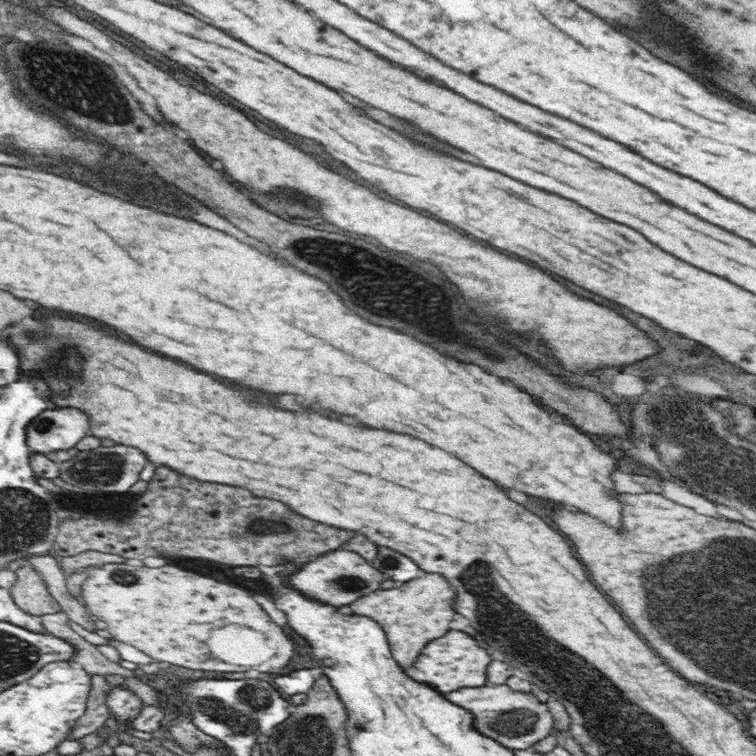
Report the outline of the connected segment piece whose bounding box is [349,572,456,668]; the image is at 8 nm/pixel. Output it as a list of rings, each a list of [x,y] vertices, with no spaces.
[[[422,572],[422,574],[403,583],[401,586],[375,590],[369,595],[363,596],[361,599],[349,604],[349,606],[352,608],[352,612],[356,612],[356,615],[368,616],[372,620],[378,621],[378,625],[384,629],[394,660],[402,668],[408,668],[420,656],[422,648],[430,640],[436,640],[436,638],[444,636],[446,630],[450,630],[450,622],[454,620],[454,614],[456,614],[454,604],[452,604],[454,596],[456,596],[456,592],[454,592],[454,588],[450,586],[450,582],[446,580],[446,577],[438,573]]]

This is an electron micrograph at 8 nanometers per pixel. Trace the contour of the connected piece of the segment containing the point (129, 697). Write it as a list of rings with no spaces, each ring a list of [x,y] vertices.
[[[113,687],[106,694],[106,707],[110,709],[111,716],[116,716],[119,728],[123,731],[126,728],[132,729],[130,720],[134,720],[144,706],[145,704],[136,694],[122,687]]]

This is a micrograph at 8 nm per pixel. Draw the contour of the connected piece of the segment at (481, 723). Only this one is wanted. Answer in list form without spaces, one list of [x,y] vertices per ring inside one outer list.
[[[506,684],[490,685],[480,688],[460,688],[446,694],[454,704],[468,708],[474,714],[474,726],[502,746],[512,750],[526,750],[535,742],[552,734],[554,719],[546,703],[542,703],[531,692],[516,692]]]

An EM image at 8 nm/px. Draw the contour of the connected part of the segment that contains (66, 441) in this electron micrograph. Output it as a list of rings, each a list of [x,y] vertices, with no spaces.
[[[46,410],[32,418],[26,426],[26,441],[31,453],[68,450],[83,440],[86,430],[90,430],[90,422],[80,410]]]

